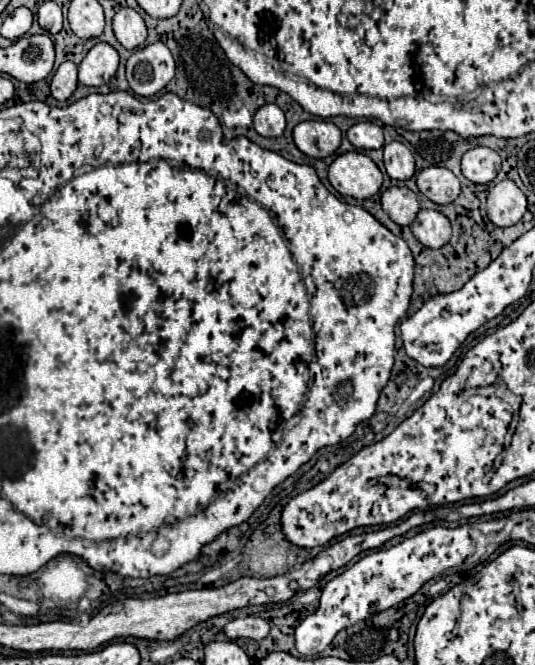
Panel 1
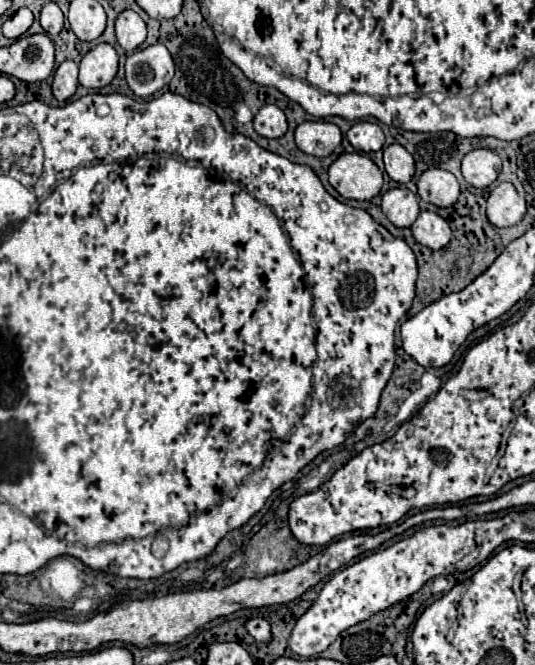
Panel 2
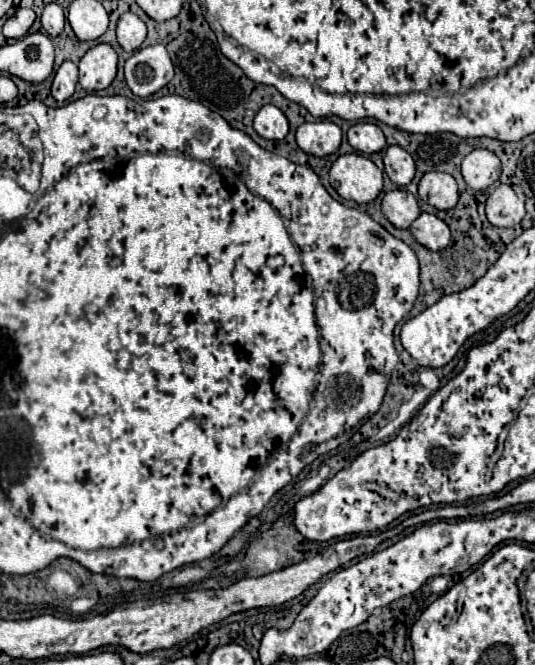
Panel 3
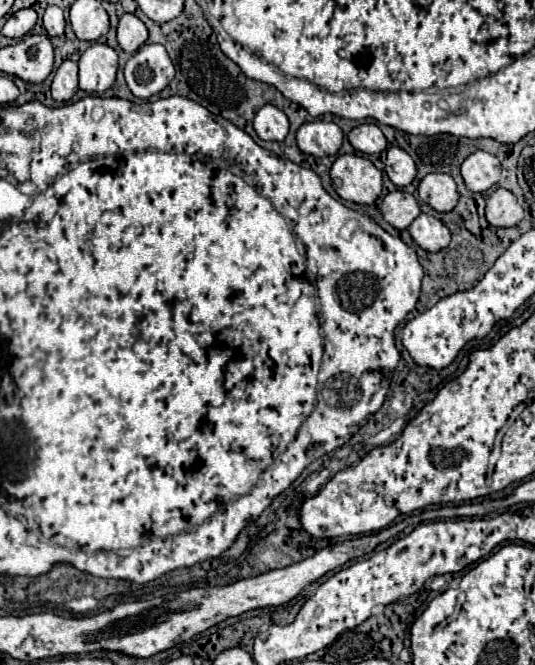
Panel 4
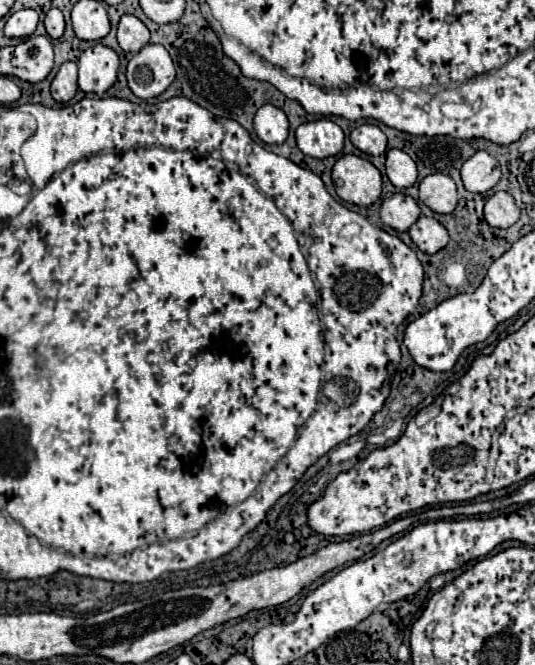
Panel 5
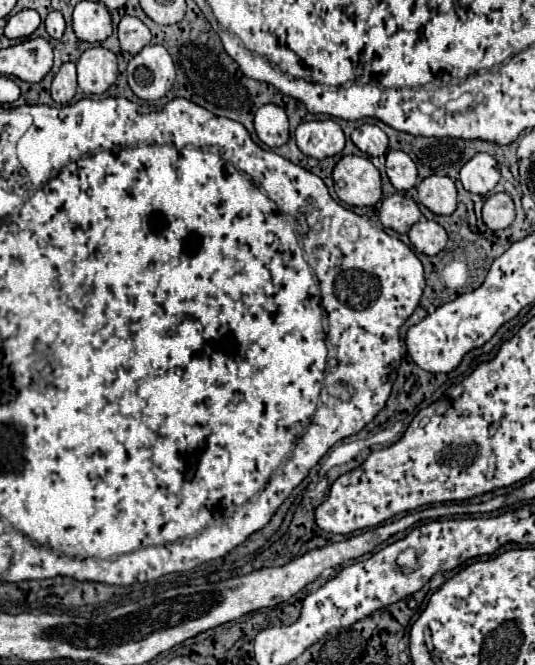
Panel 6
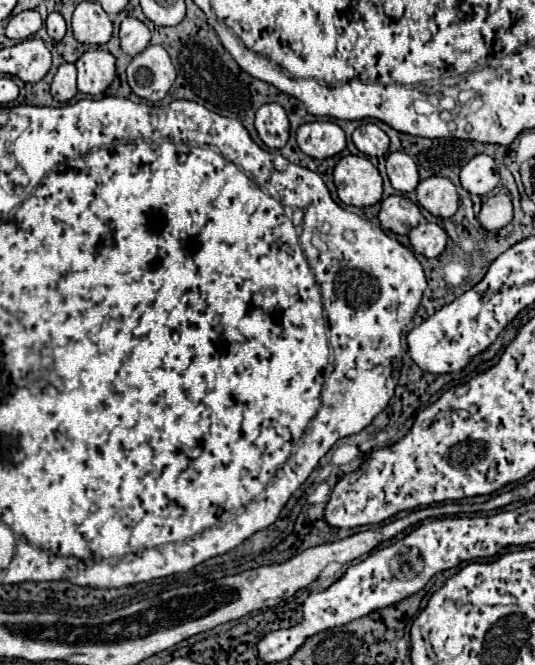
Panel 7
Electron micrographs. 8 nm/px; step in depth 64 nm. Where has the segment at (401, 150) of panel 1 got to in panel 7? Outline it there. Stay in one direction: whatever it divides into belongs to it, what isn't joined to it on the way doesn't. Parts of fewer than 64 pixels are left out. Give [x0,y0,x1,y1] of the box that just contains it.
[386,152,418,194]

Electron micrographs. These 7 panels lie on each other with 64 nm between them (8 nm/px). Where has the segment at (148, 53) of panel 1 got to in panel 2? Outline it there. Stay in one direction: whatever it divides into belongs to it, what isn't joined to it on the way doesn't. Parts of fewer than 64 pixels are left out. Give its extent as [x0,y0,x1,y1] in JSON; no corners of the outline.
[126,44,174,96]

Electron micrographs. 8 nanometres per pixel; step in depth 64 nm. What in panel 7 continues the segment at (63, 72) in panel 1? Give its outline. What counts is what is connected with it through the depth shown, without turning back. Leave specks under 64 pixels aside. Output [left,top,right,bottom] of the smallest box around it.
[52,64,76,102]

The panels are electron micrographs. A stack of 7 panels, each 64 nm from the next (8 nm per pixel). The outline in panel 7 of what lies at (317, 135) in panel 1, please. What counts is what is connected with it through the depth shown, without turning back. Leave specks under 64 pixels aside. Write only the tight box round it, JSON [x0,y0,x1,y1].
[296,120,346,158]

